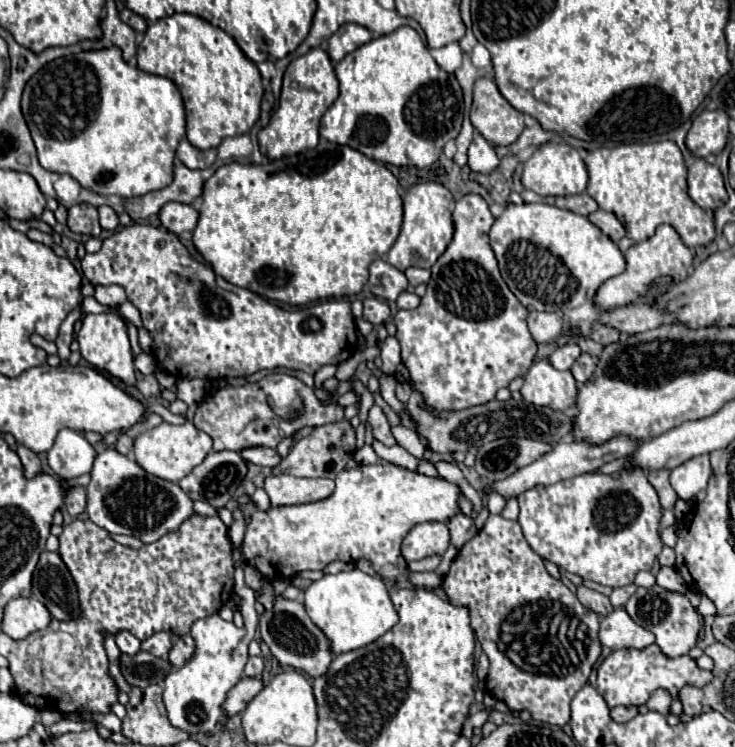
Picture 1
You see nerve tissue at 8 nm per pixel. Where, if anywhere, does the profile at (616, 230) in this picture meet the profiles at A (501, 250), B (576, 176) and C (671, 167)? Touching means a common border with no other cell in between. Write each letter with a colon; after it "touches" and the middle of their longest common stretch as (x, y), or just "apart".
A: touches (601, 231)
B: apart
C: touches (614, 215)

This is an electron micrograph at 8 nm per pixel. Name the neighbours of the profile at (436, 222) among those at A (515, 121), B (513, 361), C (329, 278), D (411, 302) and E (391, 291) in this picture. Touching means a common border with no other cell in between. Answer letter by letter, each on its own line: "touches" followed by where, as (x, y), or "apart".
A: apart
B: touches (451, 235)
C: touches (400, 228)
D: apart
E: touches (393, 266)

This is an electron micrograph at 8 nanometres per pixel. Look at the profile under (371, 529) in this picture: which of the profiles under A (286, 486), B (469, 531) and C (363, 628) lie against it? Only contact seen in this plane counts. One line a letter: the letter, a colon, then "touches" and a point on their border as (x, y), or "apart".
A: touches (307, 502)
B: touches (453, 516)
C: touches (381, 577)

